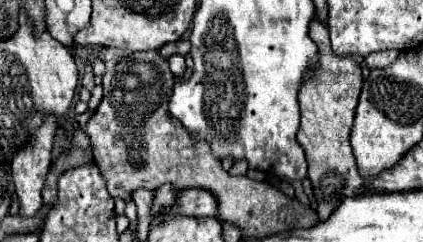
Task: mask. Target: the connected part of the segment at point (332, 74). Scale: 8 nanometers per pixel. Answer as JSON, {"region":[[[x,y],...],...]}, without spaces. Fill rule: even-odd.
{"region":[[[318,19],[310,29],[312,41],[320,51],[320,73],[316,77],[306,77],[304,87],[300,91],[300,129],[298,143],[304,147],[308,157],[308,177],[312,183],[316,213],[322,221],[326,221],[332,211],[342,203],[348,195],[358,195],[364,187],[364,177],[358,171],[358,165],[350,149],[350,129],[354,121],[354,111],[358,104],[358,95],[362,89],[362,73],[360,65],[348,57],[336,57],[330,49],[328,27]]]}

